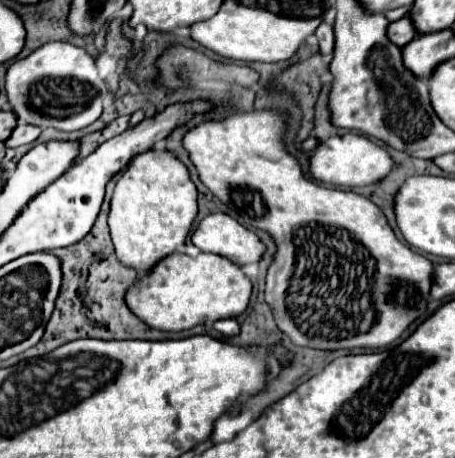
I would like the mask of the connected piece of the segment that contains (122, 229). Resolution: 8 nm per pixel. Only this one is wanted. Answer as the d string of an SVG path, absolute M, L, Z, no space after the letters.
M170 152L138 154L116 182L110 202L108 226L118 260L138 270L140 278L146 276L162 258L184 246L196 214L196 186L186 166Z

